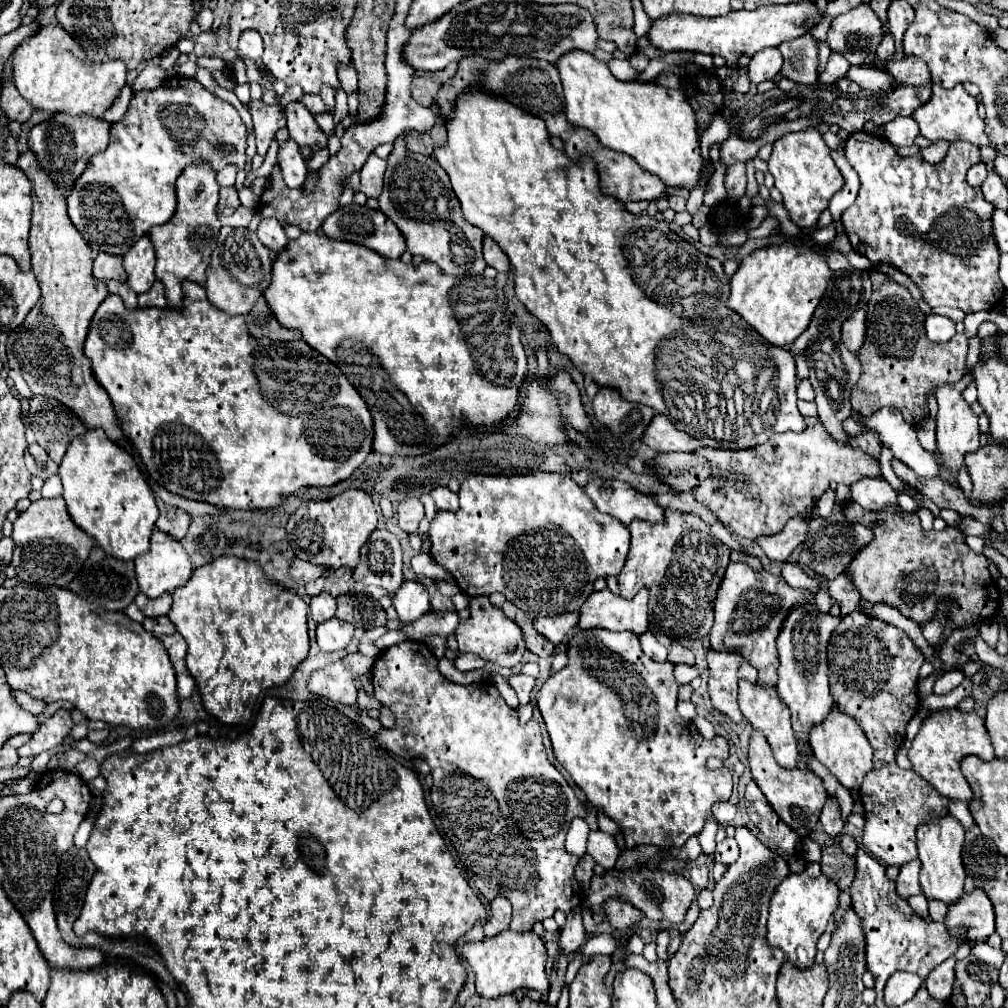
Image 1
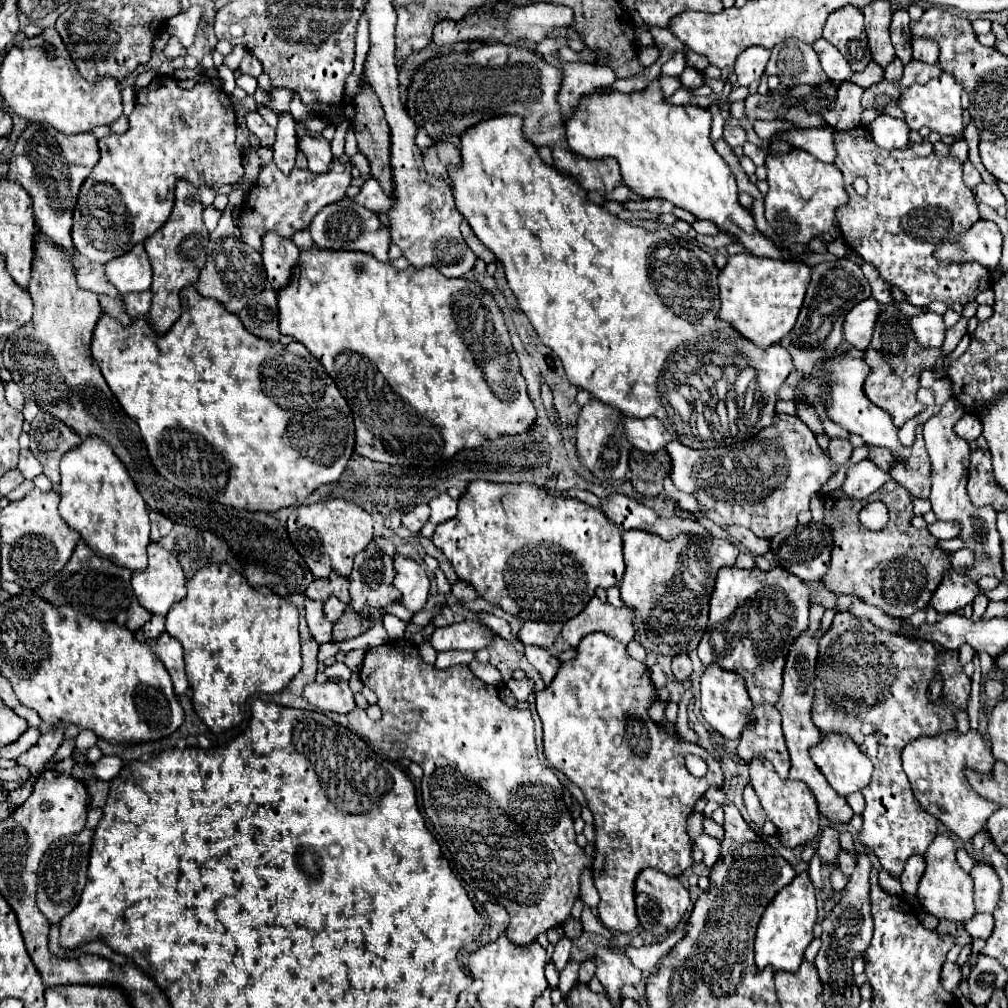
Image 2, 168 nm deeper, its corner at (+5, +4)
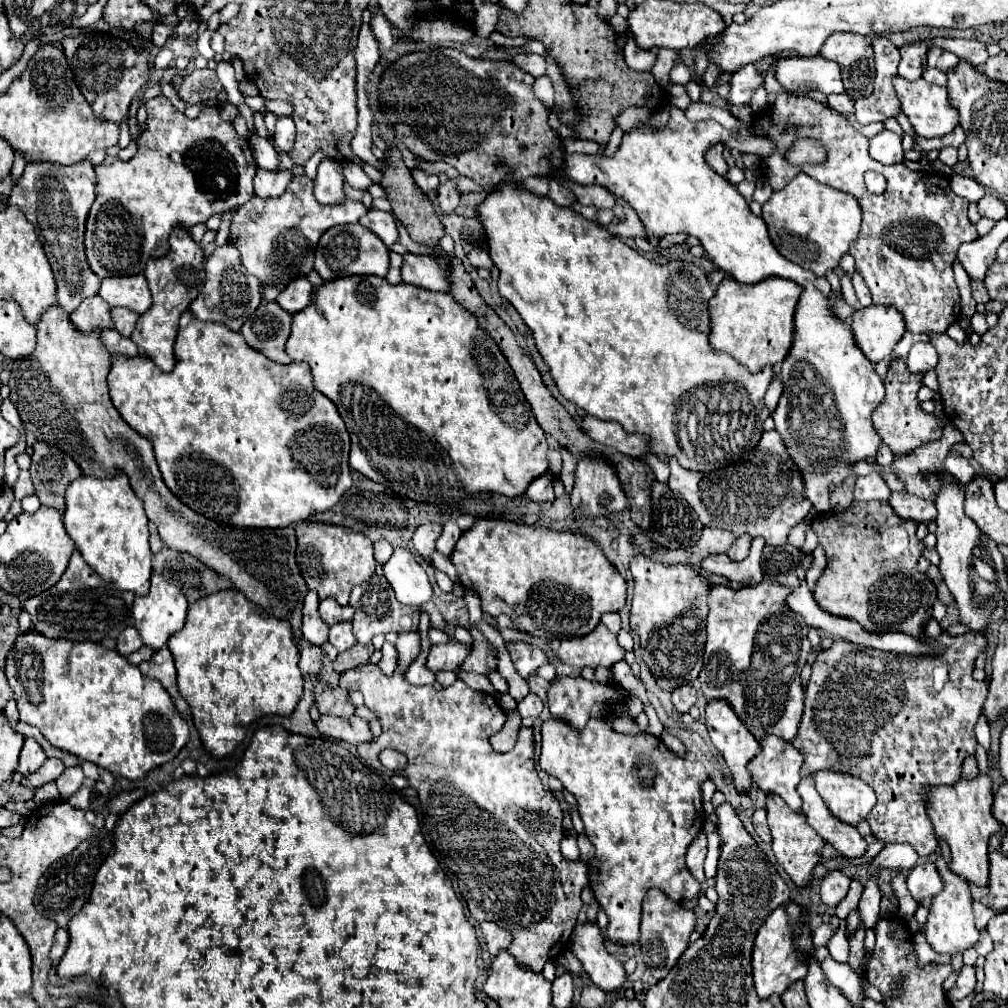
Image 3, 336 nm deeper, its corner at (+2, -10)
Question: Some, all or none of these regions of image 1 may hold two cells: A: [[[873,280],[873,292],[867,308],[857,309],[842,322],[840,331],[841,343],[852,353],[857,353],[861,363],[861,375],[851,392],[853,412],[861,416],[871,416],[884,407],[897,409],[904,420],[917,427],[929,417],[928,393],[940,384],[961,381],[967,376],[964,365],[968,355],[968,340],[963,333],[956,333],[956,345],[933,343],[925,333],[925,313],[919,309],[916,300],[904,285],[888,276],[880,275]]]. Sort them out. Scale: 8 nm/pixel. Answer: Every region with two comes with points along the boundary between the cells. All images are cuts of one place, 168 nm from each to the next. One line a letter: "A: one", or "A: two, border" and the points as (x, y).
A: two, border (865, 309), (865, 335), (857, 352)

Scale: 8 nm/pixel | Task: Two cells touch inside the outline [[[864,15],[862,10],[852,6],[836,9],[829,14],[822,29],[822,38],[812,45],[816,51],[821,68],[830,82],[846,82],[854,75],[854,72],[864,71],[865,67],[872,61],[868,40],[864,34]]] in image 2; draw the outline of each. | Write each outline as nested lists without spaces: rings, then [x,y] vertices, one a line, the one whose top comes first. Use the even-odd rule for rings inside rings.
[[[845,6],[829,14],[822,29],[822,38],[841,52],[852,71],[860,72],[872,61],[864,31],[862,10]]]
[[[819,38],[812,47],[816,51],[821,68],[830,82],[846,82],[854,75],[854,71],[846,63],[841,52],[834,45],[828,43],[826,39]]]

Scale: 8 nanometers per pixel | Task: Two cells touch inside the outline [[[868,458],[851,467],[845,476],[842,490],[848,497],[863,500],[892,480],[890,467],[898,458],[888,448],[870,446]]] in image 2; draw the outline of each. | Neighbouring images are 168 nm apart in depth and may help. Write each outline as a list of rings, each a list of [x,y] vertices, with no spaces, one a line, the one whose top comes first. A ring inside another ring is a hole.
[[[870,446],[870,452],[868,459],[873,461],[877,467],[883,469],[883,471],[890,472],[892,462],[897,462],[898,458],[888,448]]]
[[[868,458],[851,467],[846,475],[842,490],[855,500],[865,499],[892,480],[890,472],[883,471]]]

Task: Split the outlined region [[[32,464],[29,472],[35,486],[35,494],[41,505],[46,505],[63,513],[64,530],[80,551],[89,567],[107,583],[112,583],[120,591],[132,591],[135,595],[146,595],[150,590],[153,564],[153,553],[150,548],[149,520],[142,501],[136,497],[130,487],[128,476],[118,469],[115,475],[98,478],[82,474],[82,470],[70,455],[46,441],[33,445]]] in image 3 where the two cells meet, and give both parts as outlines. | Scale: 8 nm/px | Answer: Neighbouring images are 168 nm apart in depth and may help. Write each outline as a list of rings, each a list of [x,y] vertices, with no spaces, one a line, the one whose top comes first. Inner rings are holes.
[[[36,440],[33,448],[29,472],[35,494],[41,505],[64,513],[66,488],[71,481],[83,475],[82,470],[70,455],[46,441]]]
[[[118,469],[110,477],[83,474],[71,481],[65,492],[63,525],[88,566],[102,579],[120,591],[147,594],[153,573],[149,520],[142,501],[134,494],[122,470]]]

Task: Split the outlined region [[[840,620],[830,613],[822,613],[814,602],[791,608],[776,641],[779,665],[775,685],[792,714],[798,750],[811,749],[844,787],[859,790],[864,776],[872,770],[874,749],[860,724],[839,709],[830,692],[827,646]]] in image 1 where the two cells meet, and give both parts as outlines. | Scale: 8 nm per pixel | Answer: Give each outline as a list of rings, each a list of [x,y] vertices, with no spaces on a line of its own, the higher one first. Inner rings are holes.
[[[814,602],[799,604],[788,612],[779,629],[776,641],[779,665],[777,668],[777,692],[792,714],[793,732],[798,750],[809,750],[809,732],[820,724],[831,711],[833,704],[829,687],[827,646],[840,618],[822,613]]]
[[[836,703],[825,719],[811,728],[809,746],[816,759],[849,790],[859,790],[864,776],[872,770],[874,749],[869,745],[865,731],[860,728],[854,717],[842,712]]]

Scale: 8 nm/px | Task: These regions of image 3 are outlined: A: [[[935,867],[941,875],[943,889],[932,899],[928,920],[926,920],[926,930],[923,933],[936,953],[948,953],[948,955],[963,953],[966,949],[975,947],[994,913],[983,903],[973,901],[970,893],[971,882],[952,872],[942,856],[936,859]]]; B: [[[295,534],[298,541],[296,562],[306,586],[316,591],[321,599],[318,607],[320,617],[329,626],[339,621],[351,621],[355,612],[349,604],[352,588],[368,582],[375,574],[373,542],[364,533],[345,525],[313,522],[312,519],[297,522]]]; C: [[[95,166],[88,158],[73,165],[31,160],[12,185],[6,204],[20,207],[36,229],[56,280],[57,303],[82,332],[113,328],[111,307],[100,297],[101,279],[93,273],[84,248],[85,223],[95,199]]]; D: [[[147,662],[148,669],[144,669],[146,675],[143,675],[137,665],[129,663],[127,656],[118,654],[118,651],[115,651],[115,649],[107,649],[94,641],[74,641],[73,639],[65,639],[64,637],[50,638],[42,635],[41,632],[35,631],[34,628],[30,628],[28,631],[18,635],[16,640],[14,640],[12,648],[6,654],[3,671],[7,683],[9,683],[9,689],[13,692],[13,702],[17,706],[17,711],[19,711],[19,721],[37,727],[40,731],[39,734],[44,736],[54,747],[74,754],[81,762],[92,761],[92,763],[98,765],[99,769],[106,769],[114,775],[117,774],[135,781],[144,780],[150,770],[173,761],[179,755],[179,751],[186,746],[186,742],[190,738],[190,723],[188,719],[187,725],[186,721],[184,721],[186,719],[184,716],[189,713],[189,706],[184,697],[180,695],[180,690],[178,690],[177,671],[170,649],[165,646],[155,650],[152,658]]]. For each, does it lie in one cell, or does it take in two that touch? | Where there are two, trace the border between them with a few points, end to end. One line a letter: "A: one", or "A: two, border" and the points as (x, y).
A: two, border (973, 901), (974, 923), (981, 933)
B: two, border (321, 599), (332, 596), (341, 604), (348, 604)
C: two, border (98, 294), (94, 293), (85, 298), (69, 314)
D: two, border (145, 675), (155, 678), (161, 684), (175, 708), (184, 715)

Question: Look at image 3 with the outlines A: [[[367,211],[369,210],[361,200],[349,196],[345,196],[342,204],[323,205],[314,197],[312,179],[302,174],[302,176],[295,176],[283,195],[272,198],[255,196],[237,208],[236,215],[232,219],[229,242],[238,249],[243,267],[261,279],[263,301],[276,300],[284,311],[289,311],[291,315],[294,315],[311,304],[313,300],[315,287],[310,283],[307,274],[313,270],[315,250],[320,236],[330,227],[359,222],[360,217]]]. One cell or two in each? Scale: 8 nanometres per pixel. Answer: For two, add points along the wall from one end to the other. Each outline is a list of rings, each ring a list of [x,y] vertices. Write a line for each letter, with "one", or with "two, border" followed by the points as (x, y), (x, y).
A: two, border (306, 275), (299, 274), (292, 278), (281, 289), (275, 299)

